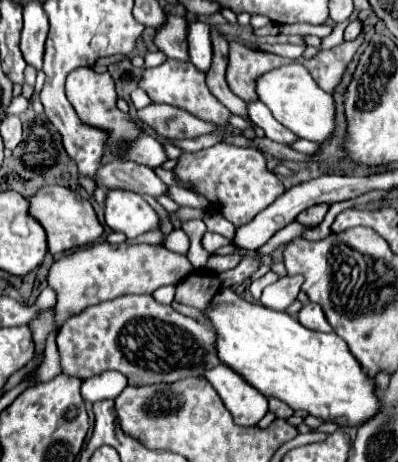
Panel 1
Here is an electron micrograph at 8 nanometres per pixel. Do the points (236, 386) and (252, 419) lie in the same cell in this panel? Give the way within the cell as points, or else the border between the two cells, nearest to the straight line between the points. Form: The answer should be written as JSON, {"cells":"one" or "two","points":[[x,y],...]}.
{"cells":"one","points":[[240,405]]}

